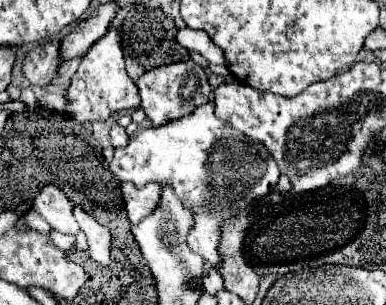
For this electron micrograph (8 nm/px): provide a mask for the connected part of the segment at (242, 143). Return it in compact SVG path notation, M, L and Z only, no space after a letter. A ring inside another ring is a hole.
M207 102L205 106L199 106L193 114L173 120L161 128L139 130L135 136L129 138L129 144L125 148L115 150L109 168L119 180L133 182L135 186L147 182L159 182L159 184L169 182L175 194L183 200L187 208L193 210L195 216L195 226L187 238L191 250L201 254L205 258L205 264L213 268L217 268L221 262L217 244L219 244L219 236L221 236L219 228L223 220L239 214L239 210L243 210L255 198L267 196L271 190L275 190L277 180L281 176L277 162L271 158L271 154L267 154L267 148L263 144L247 138L245 134L239 134L237 130L233 130L215 116L215 102Z

